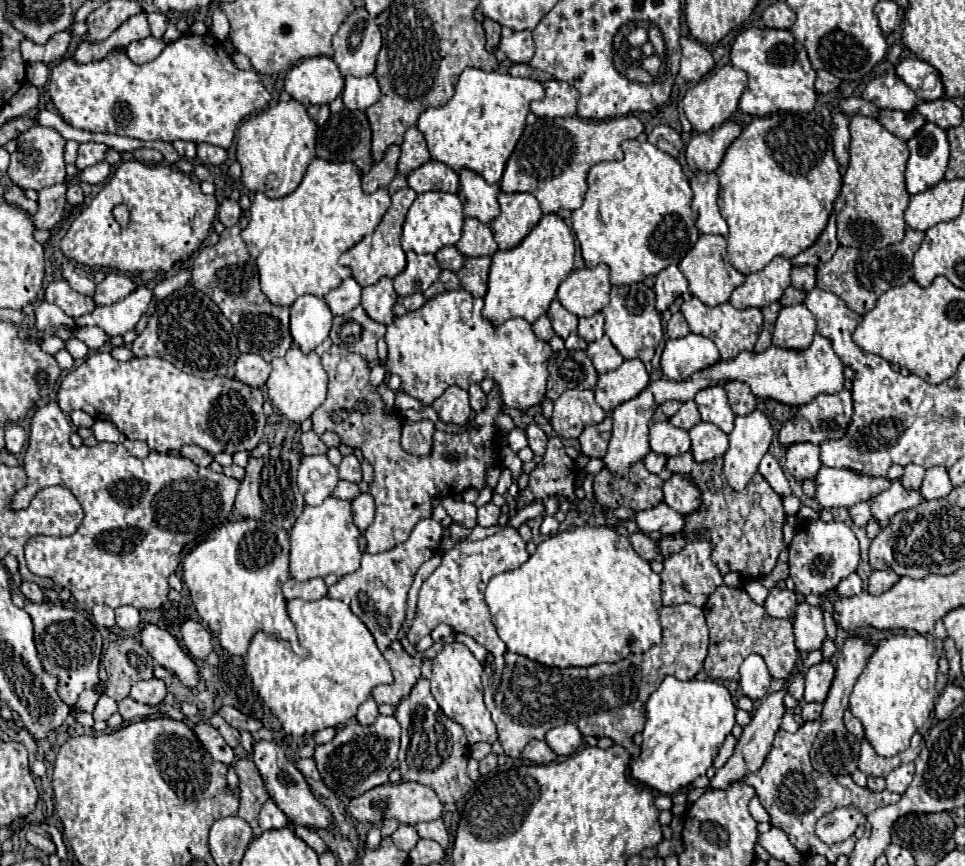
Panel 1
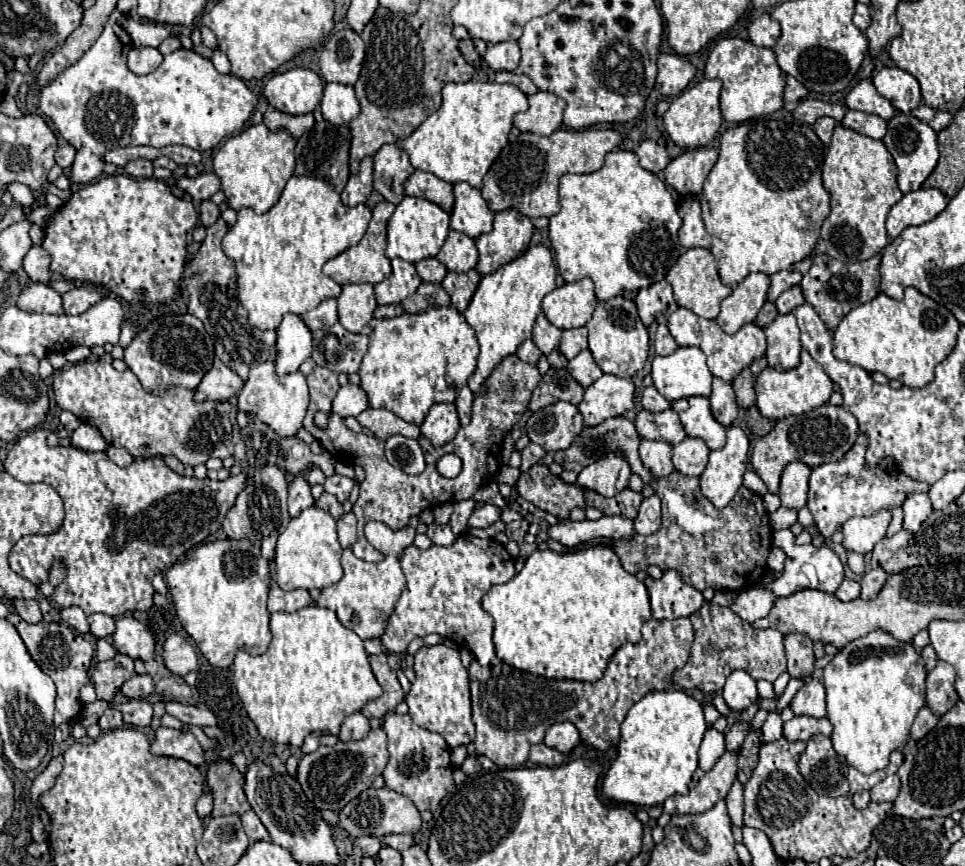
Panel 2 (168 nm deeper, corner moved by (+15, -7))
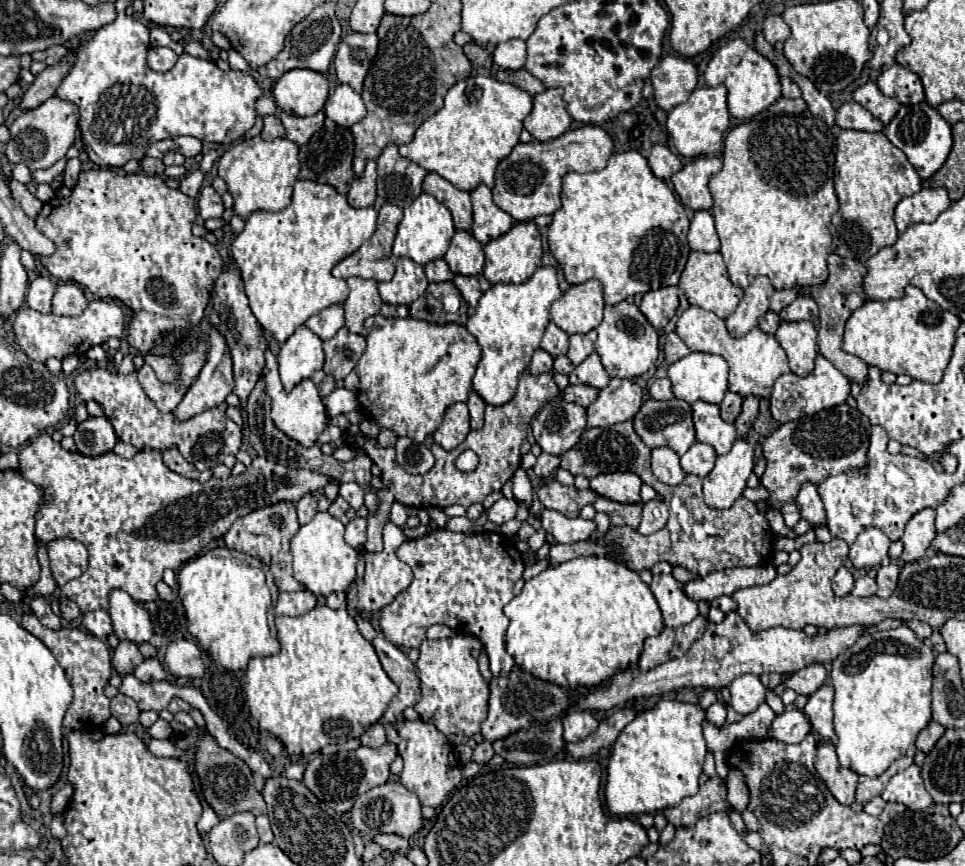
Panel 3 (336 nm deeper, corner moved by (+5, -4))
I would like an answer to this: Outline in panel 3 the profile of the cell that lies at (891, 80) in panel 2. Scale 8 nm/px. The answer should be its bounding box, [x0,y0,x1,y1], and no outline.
[877,63,925,105]

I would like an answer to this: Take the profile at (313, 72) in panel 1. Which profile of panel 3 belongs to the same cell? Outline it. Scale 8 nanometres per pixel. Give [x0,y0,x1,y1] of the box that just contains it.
[273,69,329,117]

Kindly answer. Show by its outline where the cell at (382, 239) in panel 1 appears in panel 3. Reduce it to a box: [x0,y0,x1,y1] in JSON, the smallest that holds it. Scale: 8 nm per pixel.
[333,205,403,281]

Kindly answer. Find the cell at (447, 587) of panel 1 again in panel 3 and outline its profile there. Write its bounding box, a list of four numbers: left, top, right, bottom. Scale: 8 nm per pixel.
[381,529,525,677]

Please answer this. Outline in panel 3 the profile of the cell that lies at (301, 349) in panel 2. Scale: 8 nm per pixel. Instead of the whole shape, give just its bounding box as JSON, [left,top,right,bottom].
[277,327,323,391]

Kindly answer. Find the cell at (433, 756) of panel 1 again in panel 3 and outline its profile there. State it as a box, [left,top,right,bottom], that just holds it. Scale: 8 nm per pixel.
[399,721,461,807]

